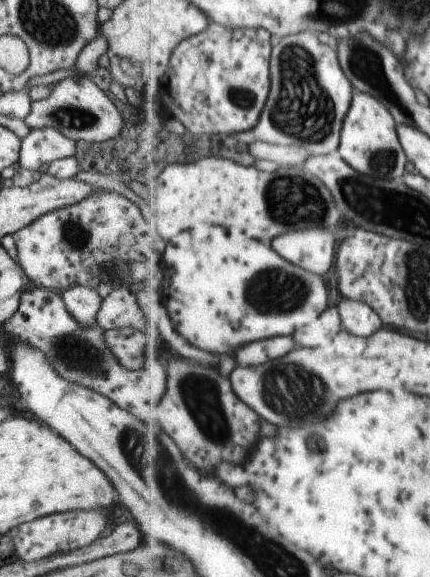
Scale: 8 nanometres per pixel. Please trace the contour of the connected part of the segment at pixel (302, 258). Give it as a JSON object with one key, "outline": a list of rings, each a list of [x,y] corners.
{"outline":[[[322,227],[290,231],[277,236],[271,244],[286,260],[318,276],[324,276],[337,260],[336,236]]]}

